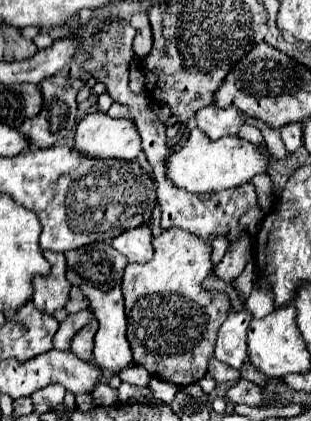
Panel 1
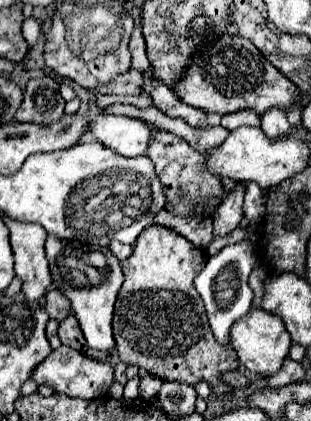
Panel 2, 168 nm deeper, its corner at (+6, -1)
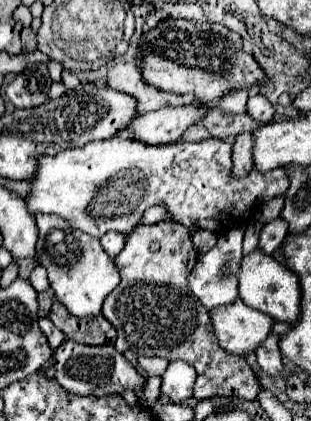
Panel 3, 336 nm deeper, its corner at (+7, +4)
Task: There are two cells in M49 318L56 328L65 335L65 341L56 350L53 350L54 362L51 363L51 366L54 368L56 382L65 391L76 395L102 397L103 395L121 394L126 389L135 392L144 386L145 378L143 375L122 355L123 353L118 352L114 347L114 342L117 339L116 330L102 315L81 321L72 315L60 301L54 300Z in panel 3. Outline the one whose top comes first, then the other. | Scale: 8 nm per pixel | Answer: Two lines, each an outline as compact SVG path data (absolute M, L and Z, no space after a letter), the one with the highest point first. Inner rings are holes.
M54 300L49 318L65 335L65 340L89 346L114 345L116 342L116 330L102 315L81 321L72 315L60 301Z
M65 340L56 350L53 350L54 362L51 366L54 368L56 382L68 393L102 397L121 394L126 389L135 392L144 386L145 378L122 354L110 344L89 346Z

